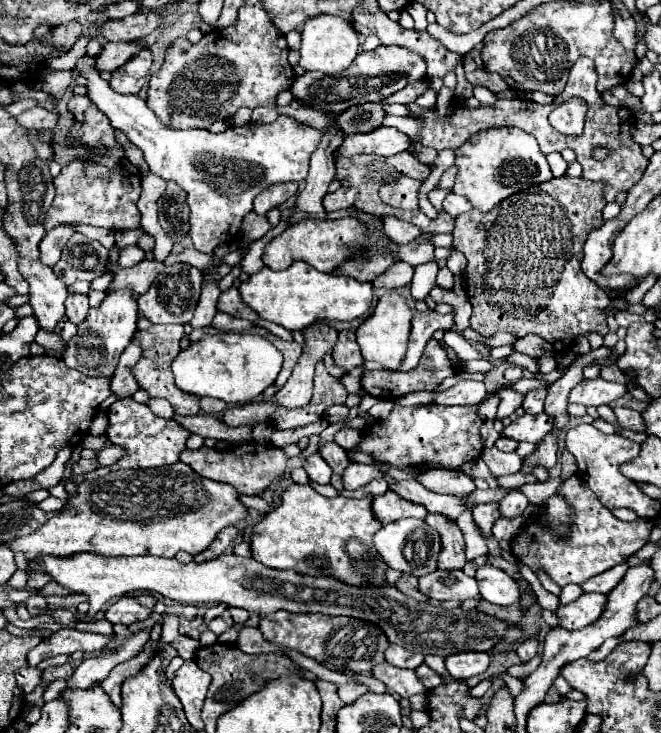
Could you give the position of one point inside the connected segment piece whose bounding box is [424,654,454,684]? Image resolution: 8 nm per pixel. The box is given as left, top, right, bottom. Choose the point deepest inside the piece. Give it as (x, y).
(436, 663)

